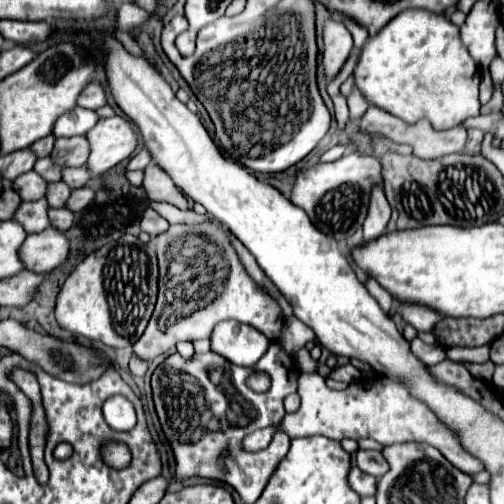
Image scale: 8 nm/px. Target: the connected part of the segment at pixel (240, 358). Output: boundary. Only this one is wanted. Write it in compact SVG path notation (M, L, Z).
M233 320L219 322L211 336L211 350L237 366L255 366L269 344L271 340L265 334Z

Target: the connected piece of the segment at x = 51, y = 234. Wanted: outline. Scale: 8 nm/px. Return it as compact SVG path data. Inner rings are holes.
M55 228L29 234L25 244L21 246L21 258L25 266L33 272L51 272L59 268L71 252L71 242L69 238Z

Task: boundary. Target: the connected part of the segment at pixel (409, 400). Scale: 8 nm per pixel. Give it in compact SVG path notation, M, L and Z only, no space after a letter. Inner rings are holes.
M303 372L299 376L299 396L299 410L293 414L285 414L281 422L281 428L289 434L289 438L313 434L321 434L331 440L373 438L383 446L397 442L427 442L435 446L455 468L469 476L475 476L477 472L485 470L485 464L479 458L473 458L473 454L469 454L461 446L457 434L453 434L449 426L443 426L443 422L433 416L433 410L425 408L425 402L413 398L409 394L409 386L401 380L377 376L375 382L371 382L369 378L361 378L359 382L353 382L345 390L337 392L329 390L325 386L325 378L317 372Z

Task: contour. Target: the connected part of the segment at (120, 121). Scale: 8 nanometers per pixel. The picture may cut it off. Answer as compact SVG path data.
M125 116L101 118L95 128L89 130L87 140L91 144L91 154L87 168L93 172L107 172L123 160L129 160L137 150L137 134L133 124Z

